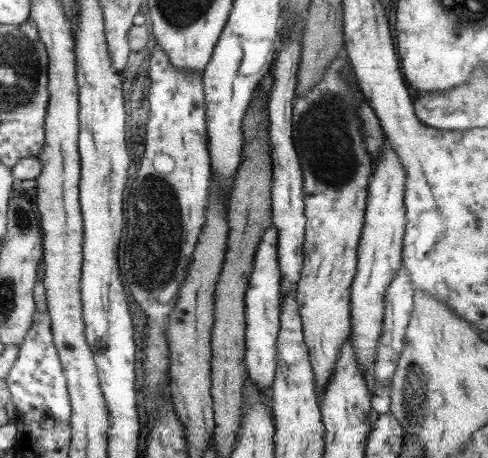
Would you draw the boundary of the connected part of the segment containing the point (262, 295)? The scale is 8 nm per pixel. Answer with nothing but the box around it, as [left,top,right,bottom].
[245,226,282,394]

